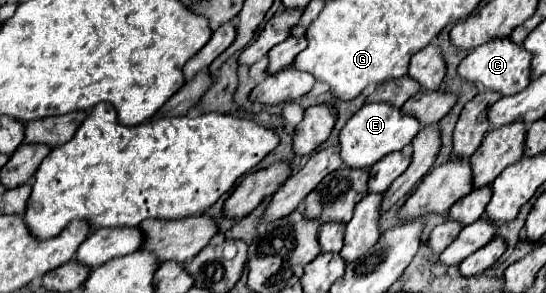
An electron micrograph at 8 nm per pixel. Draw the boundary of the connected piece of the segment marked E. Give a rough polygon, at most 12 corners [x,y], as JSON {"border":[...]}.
{"border":[[367,103],[341,129],[345,167],[371,167],[421,131],[389,103]]}

